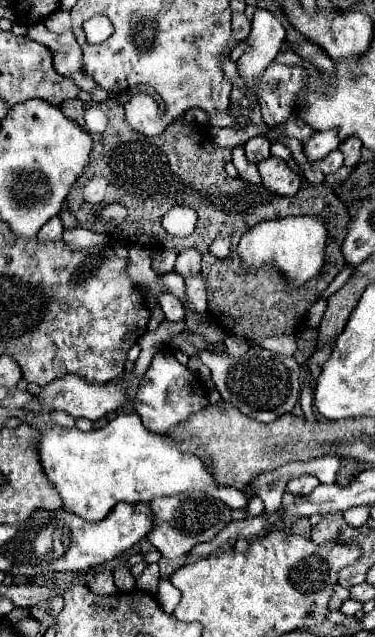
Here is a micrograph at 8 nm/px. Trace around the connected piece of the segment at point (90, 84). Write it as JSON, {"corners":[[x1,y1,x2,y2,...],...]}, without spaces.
{"corners":[[73,73,71,79,73,79,73,83,75,83,81,91,93,91,93,89,97,89,97,83,95,83,93,79,89,79,87,75,83,75,83,73]]}

